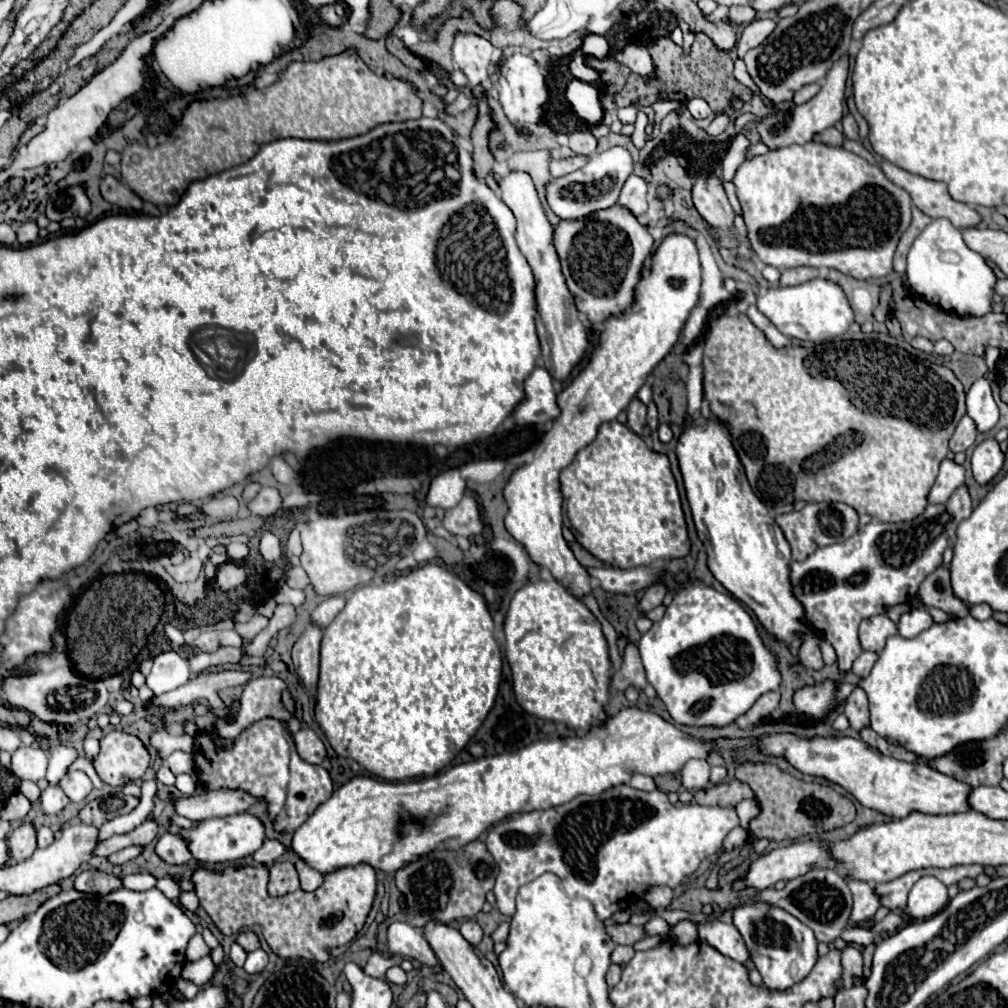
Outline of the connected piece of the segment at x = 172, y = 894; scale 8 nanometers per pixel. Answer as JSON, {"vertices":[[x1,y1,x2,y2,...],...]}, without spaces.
{"vertices":[[170,876,160,878,160,880,158,880,158,884,156,884,156,888,158,888,166,898,170,898,170,900,176,900,176,898,178,898,178,894,180,894,176,880,172,880]]}

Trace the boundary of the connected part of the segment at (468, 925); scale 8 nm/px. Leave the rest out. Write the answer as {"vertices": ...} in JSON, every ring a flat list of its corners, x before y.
{"vertices":[[466,920,462,926,460,926,460,934,470,942,470,944,480,944,482,942,482,928,474,922,474,920]]}

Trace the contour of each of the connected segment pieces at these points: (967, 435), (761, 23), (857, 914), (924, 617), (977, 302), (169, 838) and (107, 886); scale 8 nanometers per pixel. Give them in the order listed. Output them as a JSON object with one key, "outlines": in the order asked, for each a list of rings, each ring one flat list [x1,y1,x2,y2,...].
{"outlines":[[[968,414,962,416,962,420,956,426,954,436,950,438,950,450,952,452,964,452,964,450,968,450,976,442,976,436,978,436,976,422,972,422,972,418,968,418]],[[770,18,750,22,750,24,742,30,742,34,740,34,740,38,738,38,738,48,736,48,738,58,744,58,744,54,746,54,750,48,760,46,760,44,768,38,768,34,772,34,774,28,776,28,776,22,770,20]],[[846,880,850,890,852,890,852,914,848,920,848,928,872,928,872,920,874,914,878,912,880,906,880,896,876,894,874,886,868,882,860,882,860,880]],[[912,608,910,612,904,612,900,616,900,622,898,622,898,634,904,636,904,638,914,638,918,636,922,630,930,628,934,622,932,622,932,616,926,612,926,608]],[[946,218,932,220,924,232,914,240,908,252,906,284,908,288,930,304,938,304,944,312,958,318,982,318,992,312,992,296,996,286,996,274,988,266,982,254,968,250,962,232]],[[164,834,156,844,156,854,170,864,186,864,192,854,188,854,188,842,180,834]],[[84,870,78,874,76,882,74,882,74,888,80,890,80,892,90,892,90,894,110,894,112,890,120,888,122,882,118,876,114,874,106,874,106,872,100,872,100,870]]]}

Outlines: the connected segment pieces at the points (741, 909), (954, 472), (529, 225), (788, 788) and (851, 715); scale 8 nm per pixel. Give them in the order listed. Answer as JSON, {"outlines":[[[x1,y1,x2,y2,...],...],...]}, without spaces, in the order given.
{"outlines":[[[738,906,734,910,734,926,742,934,756,970,762,974,768,990,788,990,804,980,818,960,818,942,812,930,786,910,774,906]],[[946,458,942,460,940,464,940,474,936,478,936,484,932,486,930,490,930,496,928,496,928,502,932,504,942,504,950,498,950,494,964,484,964,466,962,464,956,464,954,460]],[[510,172,500,180,502,188,502,200,508,204,508,208,514,212,518,220,516,228,516,244,520,252,526,256,534,278,536,278,536,304,538,304,538,316,536,316,536,330,542,346,542,360,544,368,552,374,554,380,564,382,570,372,582,362,586,356,586,350,590,346,588,332,584,324,578,318,578,310,574,306,574,298,564,282,564,274,560,270,560,260,552,242,554,228,546,218,546,212,540,204,540,198,536,194,534,182,526,172]],[[742,762,736,766,736,778,750,784,760,804,760,814,750,820,750,830,756,838,774,842,796,840,800,836,816,836,820,832,846,826,854,820,856,808,850,798,838,794,830,786,804,782,768,762]],[[854,692,850,696,850,700,846,702,846,706,842,708,842,712,846,714,846,718,850,720,850,726,860,732,864,730,864,726,870,726,868,722,868,702,858,700,858,692]]]}

